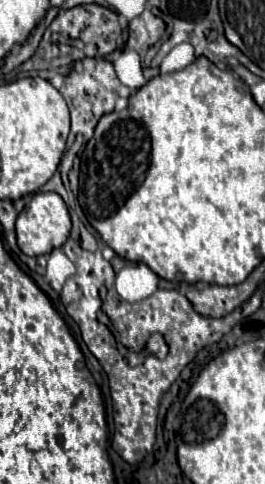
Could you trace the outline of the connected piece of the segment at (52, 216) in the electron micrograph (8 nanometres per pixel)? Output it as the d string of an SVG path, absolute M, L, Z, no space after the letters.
M37 192L17 218L17 244L27 256L49 254L51 250L65 244L65 240L69 238L69 230L71 218L63 198L55 192Z

